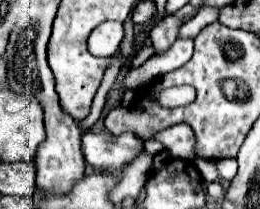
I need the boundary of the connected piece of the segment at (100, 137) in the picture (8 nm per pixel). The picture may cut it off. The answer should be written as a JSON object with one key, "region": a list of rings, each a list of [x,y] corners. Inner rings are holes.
{"region":[[[89,131],[83,135],[83,155],[87,163],[101,173],[121,171],[141,153],[145,153],[143,141],[133,131],[121,133],[119,137],[111,135],[109,131]]]}

